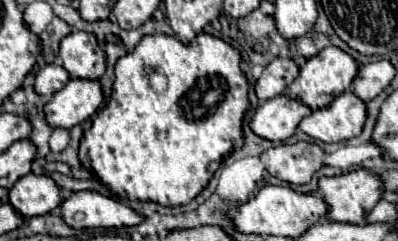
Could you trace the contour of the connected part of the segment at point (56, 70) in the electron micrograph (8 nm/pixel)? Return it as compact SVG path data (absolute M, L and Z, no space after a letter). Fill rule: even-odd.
M48 64L44 66L34 80L34 92L40 96L52 96L54 92L58 92L66 82L70 80L70 76L66 74L66 70L62 70L62 66L58 64Z

